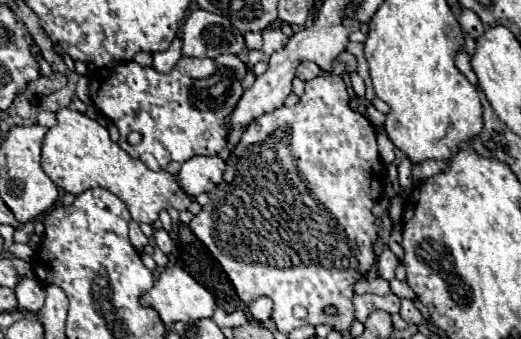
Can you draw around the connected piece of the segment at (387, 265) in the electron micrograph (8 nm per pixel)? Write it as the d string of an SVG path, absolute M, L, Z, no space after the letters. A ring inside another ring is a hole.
M382 244L382 248L378 248L378 260L376 260L376 268L378 268L380 278L392 280L392 278L394 278L394 268L396 268L396 264L398 264L398 260L396 260L396 256L392 254L392 250L390 250L386 244Z

